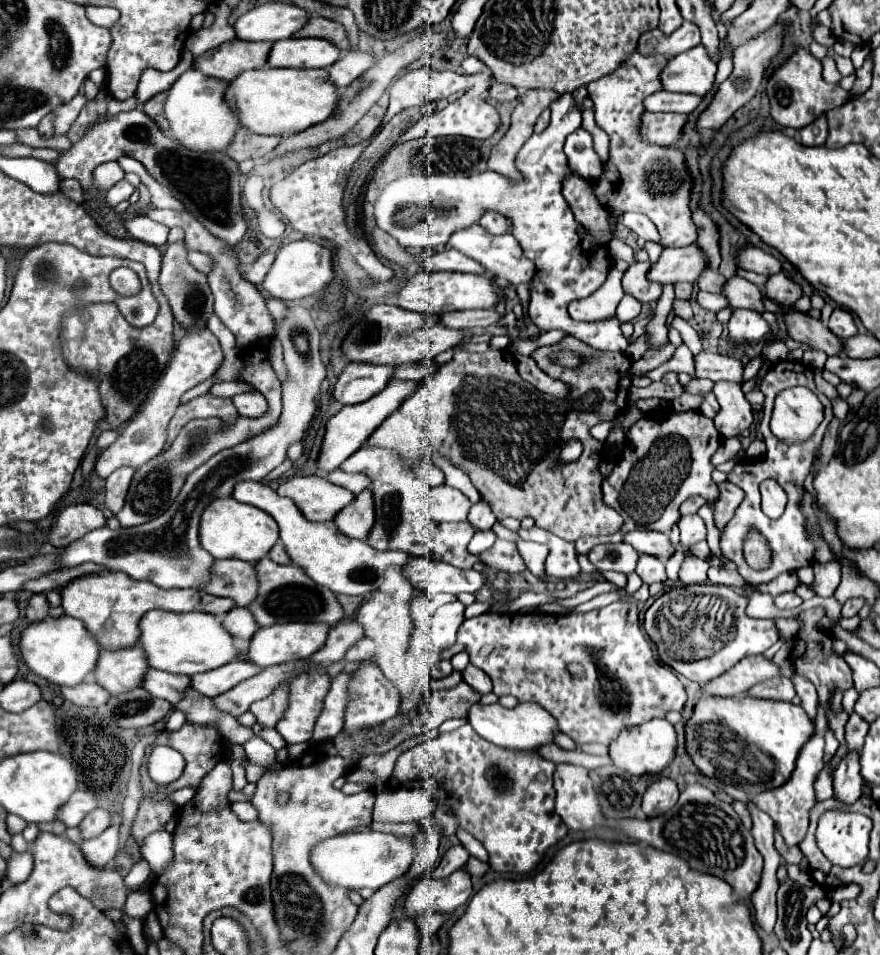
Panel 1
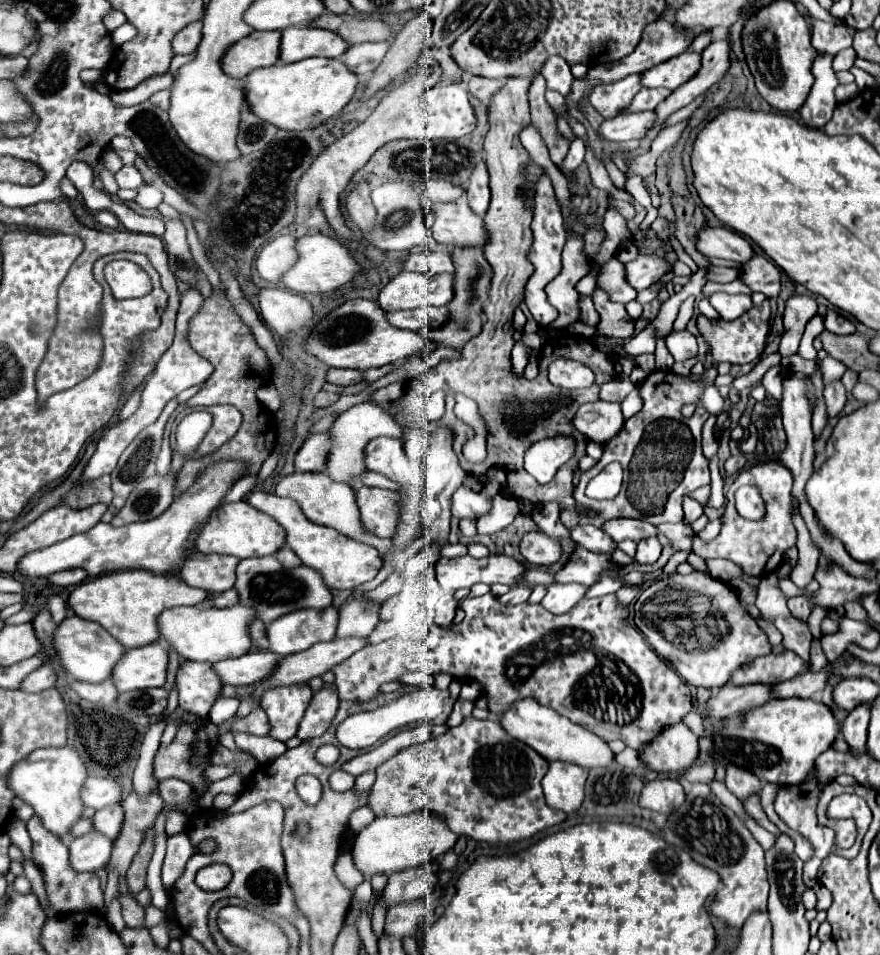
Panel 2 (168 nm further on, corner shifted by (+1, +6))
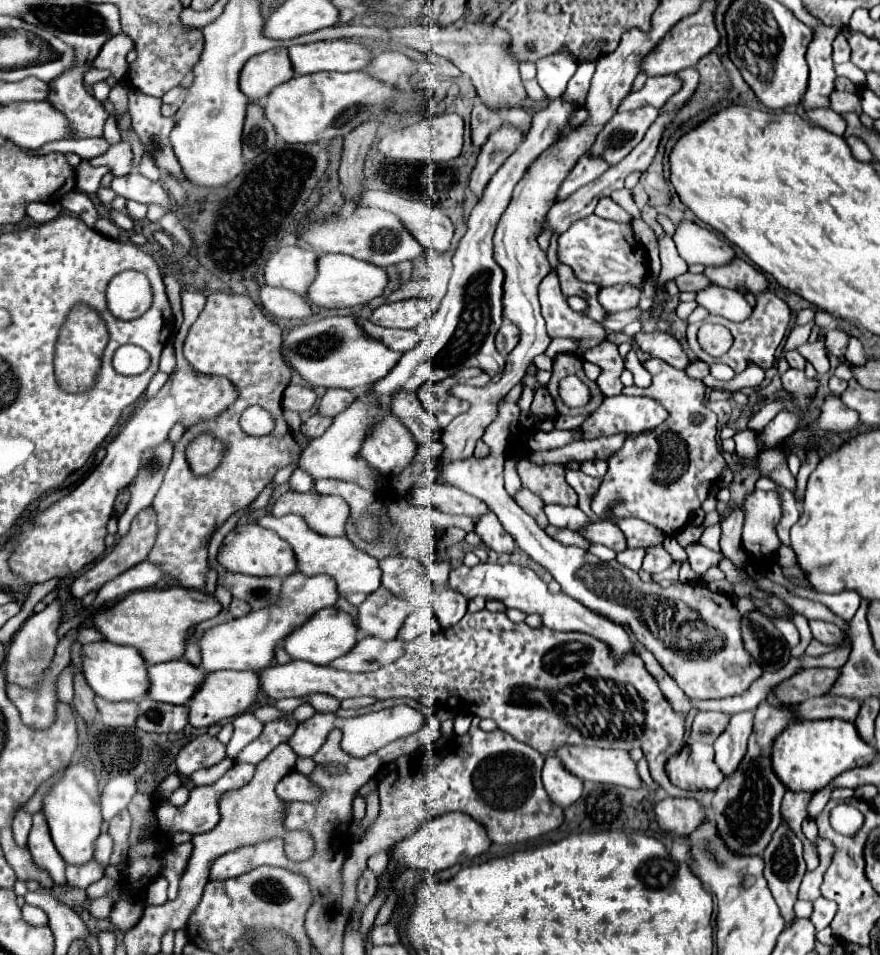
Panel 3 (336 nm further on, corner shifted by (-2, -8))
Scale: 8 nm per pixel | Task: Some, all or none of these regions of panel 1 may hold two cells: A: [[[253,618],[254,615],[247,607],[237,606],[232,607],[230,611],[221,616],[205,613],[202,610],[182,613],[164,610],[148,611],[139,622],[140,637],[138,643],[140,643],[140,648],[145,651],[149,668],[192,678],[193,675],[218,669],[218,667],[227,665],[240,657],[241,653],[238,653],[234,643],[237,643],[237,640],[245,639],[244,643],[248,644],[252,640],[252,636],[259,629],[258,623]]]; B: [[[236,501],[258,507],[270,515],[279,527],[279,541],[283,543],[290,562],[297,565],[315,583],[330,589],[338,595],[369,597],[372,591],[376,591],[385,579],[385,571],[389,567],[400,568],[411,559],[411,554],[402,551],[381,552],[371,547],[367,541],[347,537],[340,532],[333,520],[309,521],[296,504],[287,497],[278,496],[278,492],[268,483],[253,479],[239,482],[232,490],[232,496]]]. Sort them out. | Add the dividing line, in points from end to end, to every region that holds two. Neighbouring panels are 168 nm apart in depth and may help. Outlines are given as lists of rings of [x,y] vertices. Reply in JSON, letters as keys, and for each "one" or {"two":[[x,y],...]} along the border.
{"A":{"two":[[219,616],[218,619],[221,625],[236,640]]},"B":"one"}

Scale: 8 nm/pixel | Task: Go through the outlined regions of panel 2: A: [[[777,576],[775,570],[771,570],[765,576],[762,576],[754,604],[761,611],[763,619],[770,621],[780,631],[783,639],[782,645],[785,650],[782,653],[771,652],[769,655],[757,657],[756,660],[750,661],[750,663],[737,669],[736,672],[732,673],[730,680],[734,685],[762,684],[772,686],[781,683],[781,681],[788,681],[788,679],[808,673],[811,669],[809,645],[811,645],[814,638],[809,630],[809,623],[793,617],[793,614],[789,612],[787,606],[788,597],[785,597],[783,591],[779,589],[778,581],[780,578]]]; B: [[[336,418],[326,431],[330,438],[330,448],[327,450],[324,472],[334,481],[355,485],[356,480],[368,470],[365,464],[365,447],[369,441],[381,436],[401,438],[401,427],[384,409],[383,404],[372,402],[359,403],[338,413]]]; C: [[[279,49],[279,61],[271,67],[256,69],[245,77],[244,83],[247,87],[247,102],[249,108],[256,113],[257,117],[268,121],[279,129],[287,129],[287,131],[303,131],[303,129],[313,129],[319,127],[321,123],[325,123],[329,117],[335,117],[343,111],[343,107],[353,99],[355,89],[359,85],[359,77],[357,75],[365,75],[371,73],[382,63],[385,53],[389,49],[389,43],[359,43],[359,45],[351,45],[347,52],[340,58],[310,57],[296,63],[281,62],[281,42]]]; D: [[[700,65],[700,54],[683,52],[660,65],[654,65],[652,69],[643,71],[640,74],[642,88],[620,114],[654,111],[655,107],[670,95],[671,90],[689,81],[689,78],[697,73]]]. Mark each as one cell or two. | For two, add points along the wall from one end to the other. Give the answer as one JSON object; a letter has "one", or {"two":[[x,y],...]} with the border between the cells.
{"A":{"two":[[784,651],[794,652],[808,662]]},"B":"one","C":{"two":[[340,57],[347,66],[356,75]]},"D":{"two":[[642,87],[664,87],[670,90]]}}

